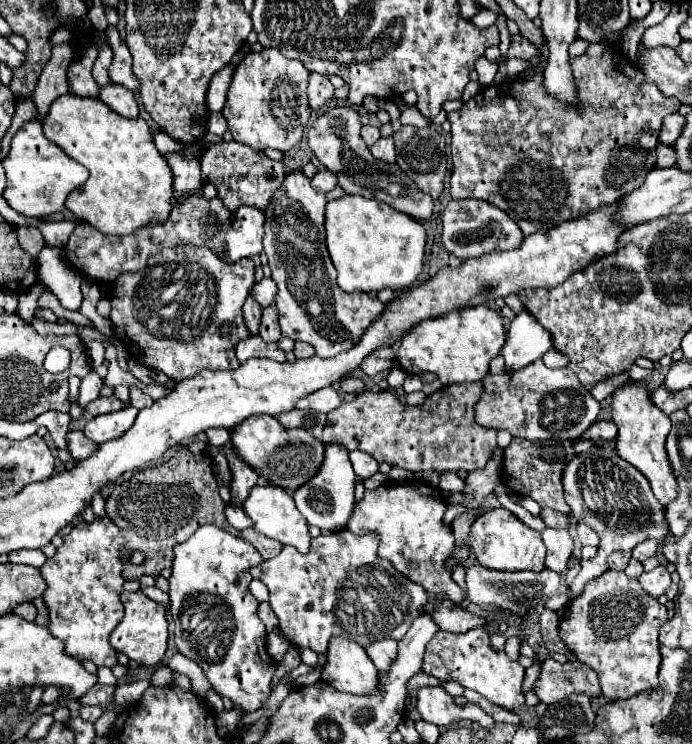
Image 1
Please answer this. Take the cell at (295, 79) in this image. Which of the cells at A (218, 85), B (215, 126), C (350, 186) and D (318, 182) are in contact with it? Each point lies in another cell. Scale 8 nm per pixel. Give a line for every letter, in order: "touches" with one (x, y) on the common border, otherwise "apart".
A: touches (228, 89)
B: touches (225, 120)
C: touches (306, 129)
D: apart

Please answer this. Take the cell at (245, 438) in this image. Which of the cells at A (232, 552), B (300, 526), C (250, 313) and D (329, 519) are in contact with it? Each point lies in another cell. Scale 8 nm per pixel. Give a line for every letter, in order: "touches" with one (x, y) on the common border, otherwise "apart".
A: apart
B: touches (277, 485)
C: apart
D: touches (316, 472)

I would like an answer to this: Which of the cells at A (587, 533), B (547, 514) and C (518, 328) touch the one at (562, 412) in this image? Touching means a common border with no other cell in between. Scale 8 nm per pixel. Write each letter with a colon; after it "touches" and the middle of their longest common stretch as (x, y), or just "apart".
A: apart
B: apart
C: touches (523, 367)

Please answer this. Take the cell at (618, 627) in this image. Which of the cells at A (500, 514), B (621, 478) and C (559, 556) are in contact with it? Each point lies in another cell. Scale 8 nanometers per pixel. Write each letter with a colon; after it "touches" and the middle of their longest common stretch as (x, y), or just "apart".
A: apart
B: touches (580, 594)
C: apart

